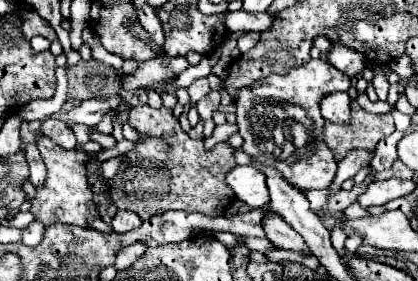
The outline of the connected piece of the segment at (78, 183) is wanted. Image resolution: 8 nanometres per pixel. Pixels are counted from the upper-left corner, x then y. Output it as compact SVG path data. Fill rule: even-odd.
M42 135L36 139L36 145L46 163L48 177L46 177L46 183L40 185L40 189L36 189L36 197L30 199L30 205L32 205L30 213L34 215L34 219L44 223L44 227L48 227L52 223L64 223L80 225L84 228L88 227L88 223L92 219L100 219L96 205L92 201L92 191L88 187L86 171L84 171L84 163L86 163L88 155L82 151L76 151L76 149L72 149L72 151L62 149Z

